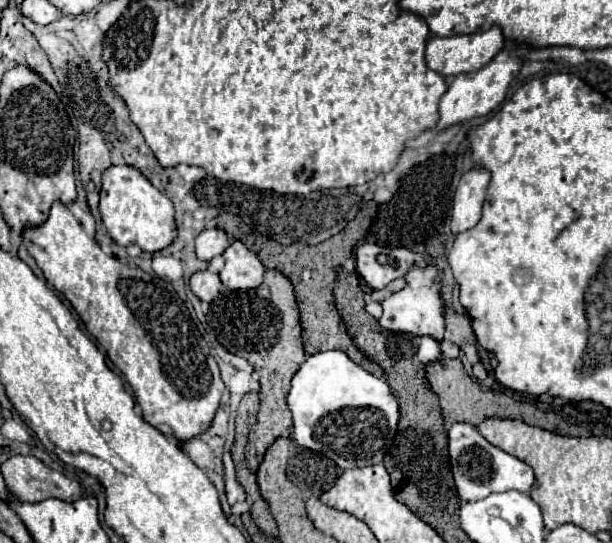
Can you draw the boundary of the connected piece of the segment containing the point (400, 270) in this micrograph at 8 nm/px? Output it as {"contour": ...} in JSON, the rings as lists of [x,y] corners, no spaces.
{"contour":[[[360,244],[356,248],[356,272],[372,288],[384,288],[390,280],[402,278],[412,264],[424,264],[424,256],[406,248],[394,254],[378,244]]]}

